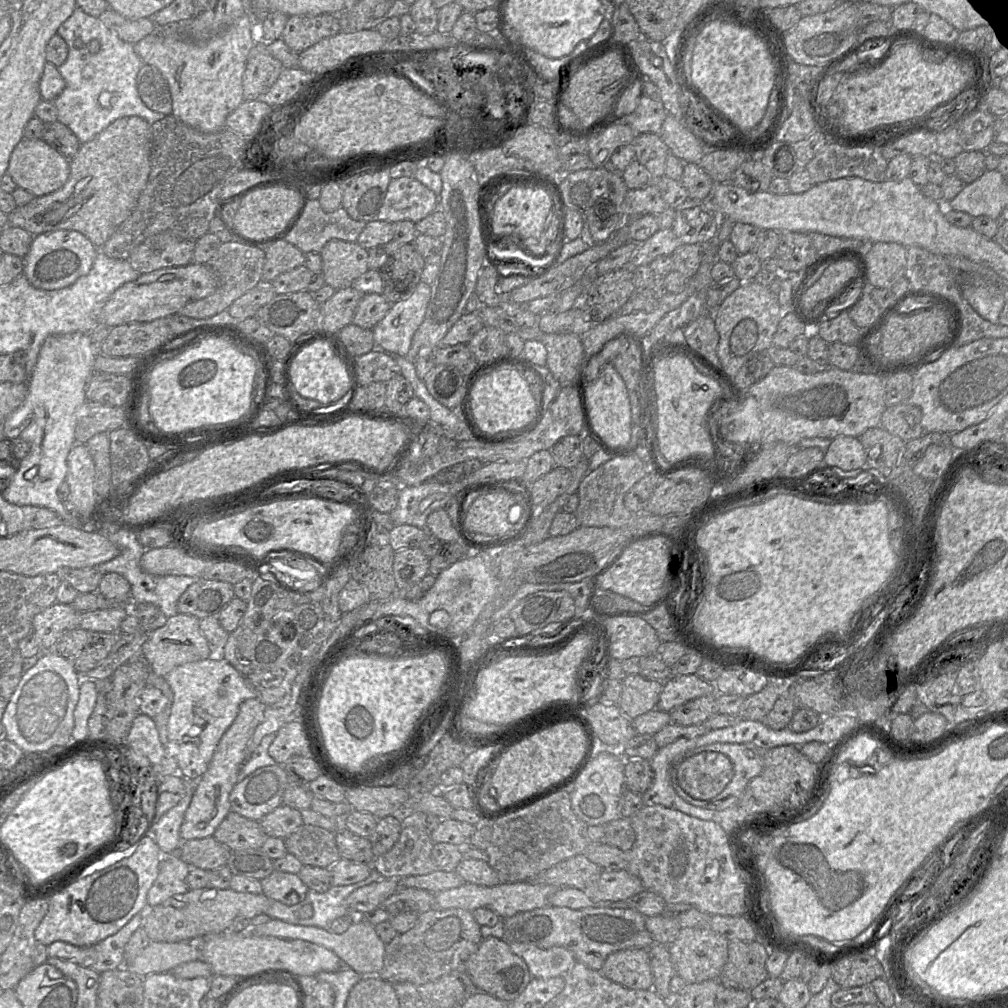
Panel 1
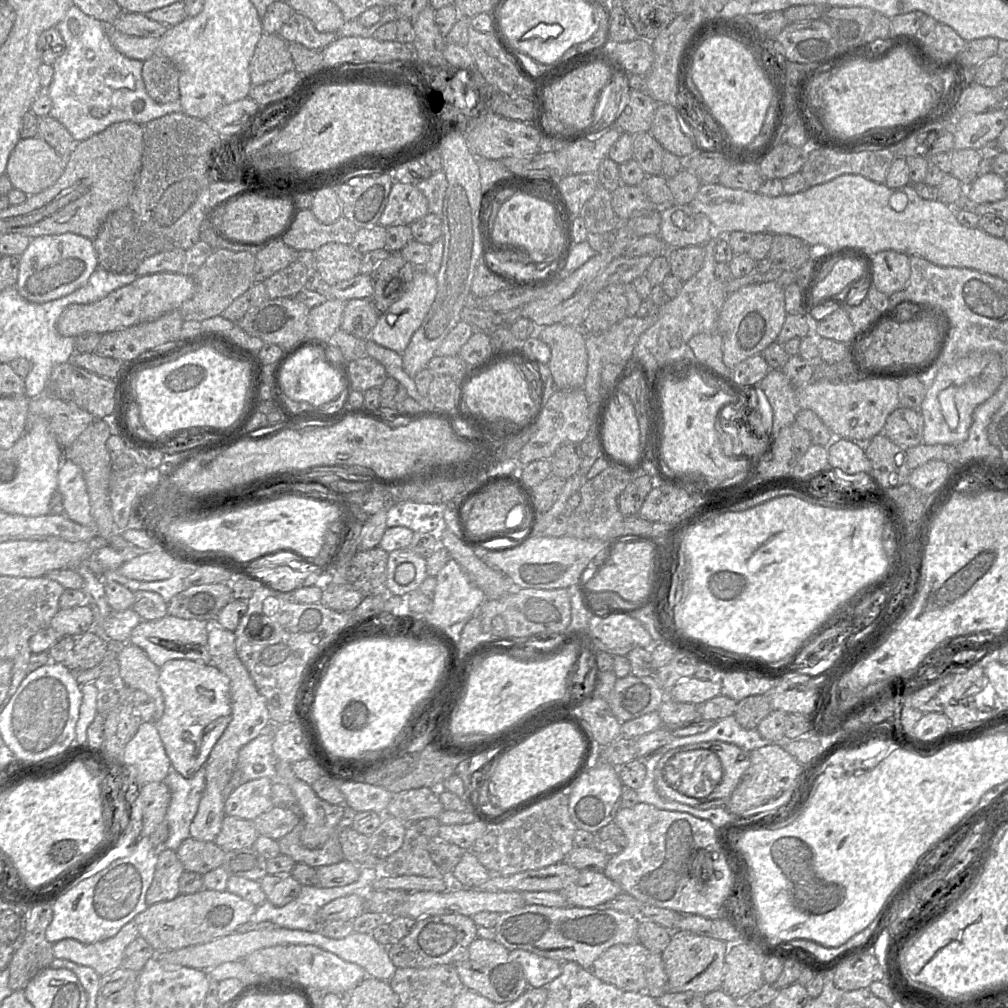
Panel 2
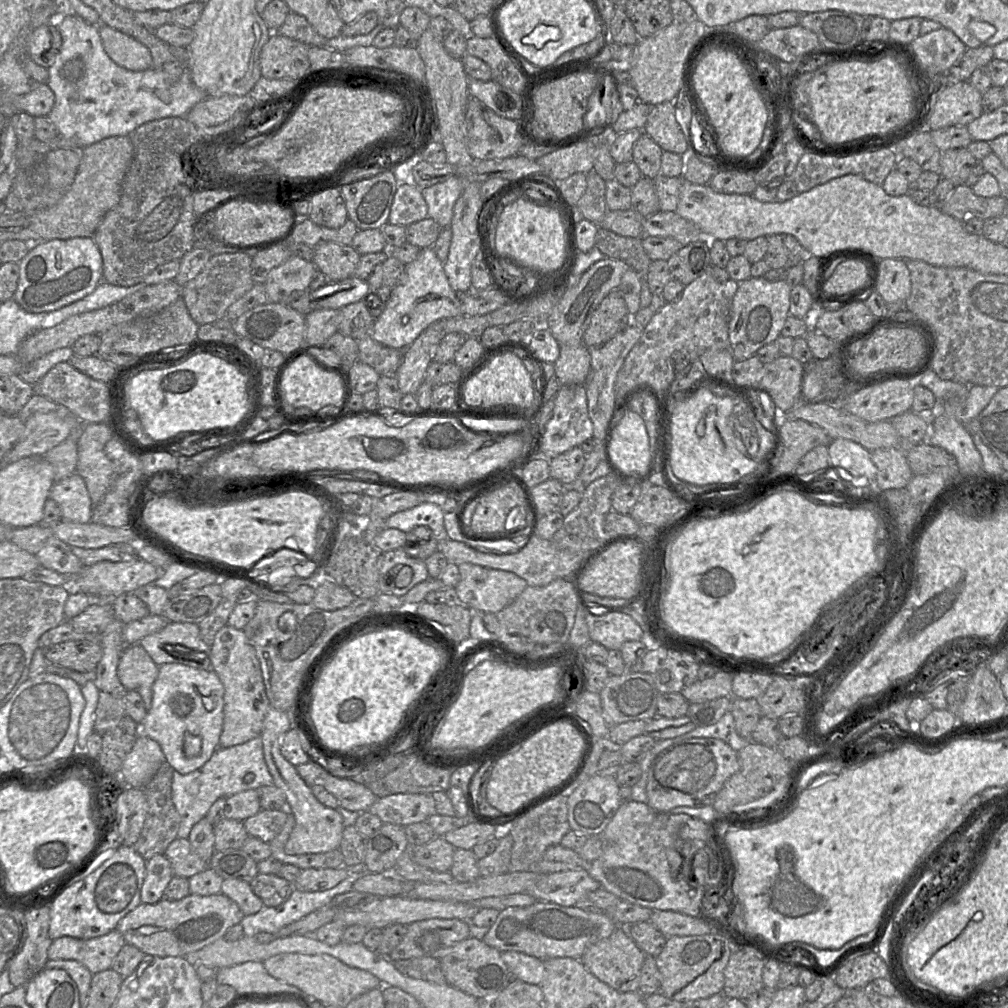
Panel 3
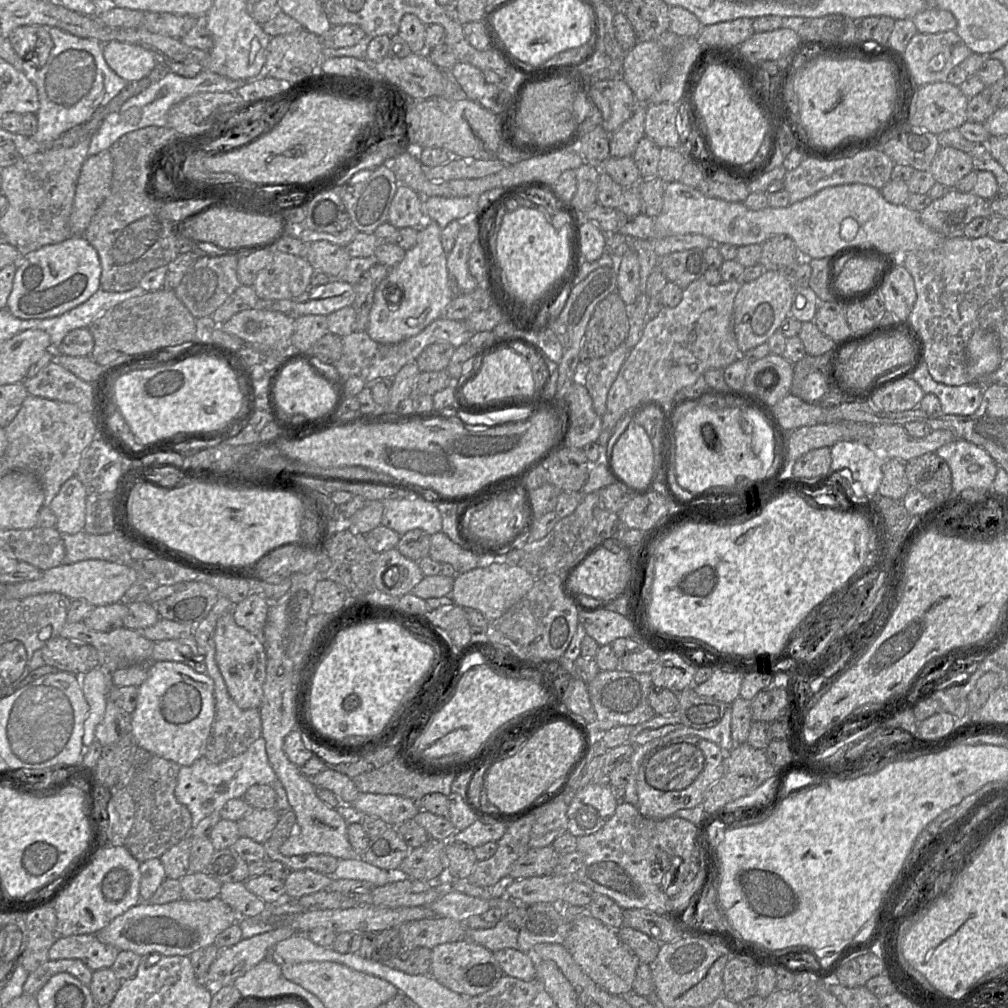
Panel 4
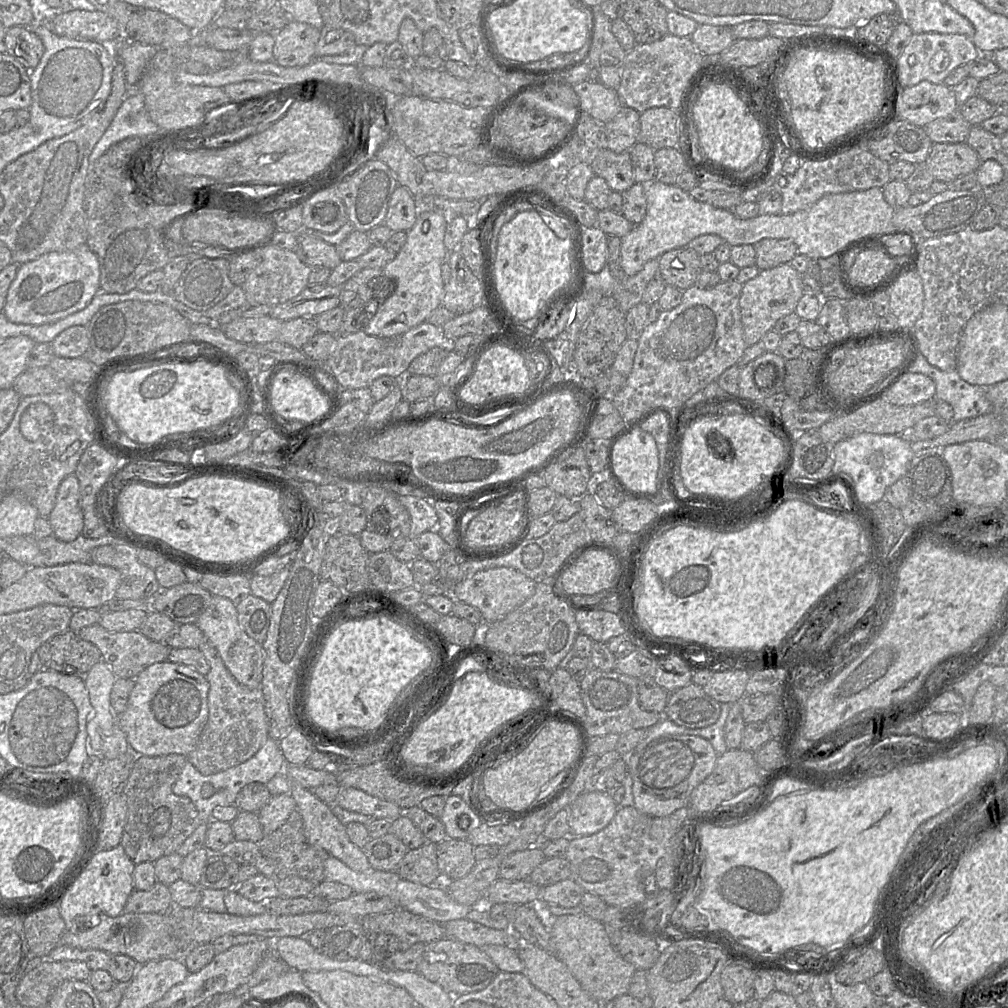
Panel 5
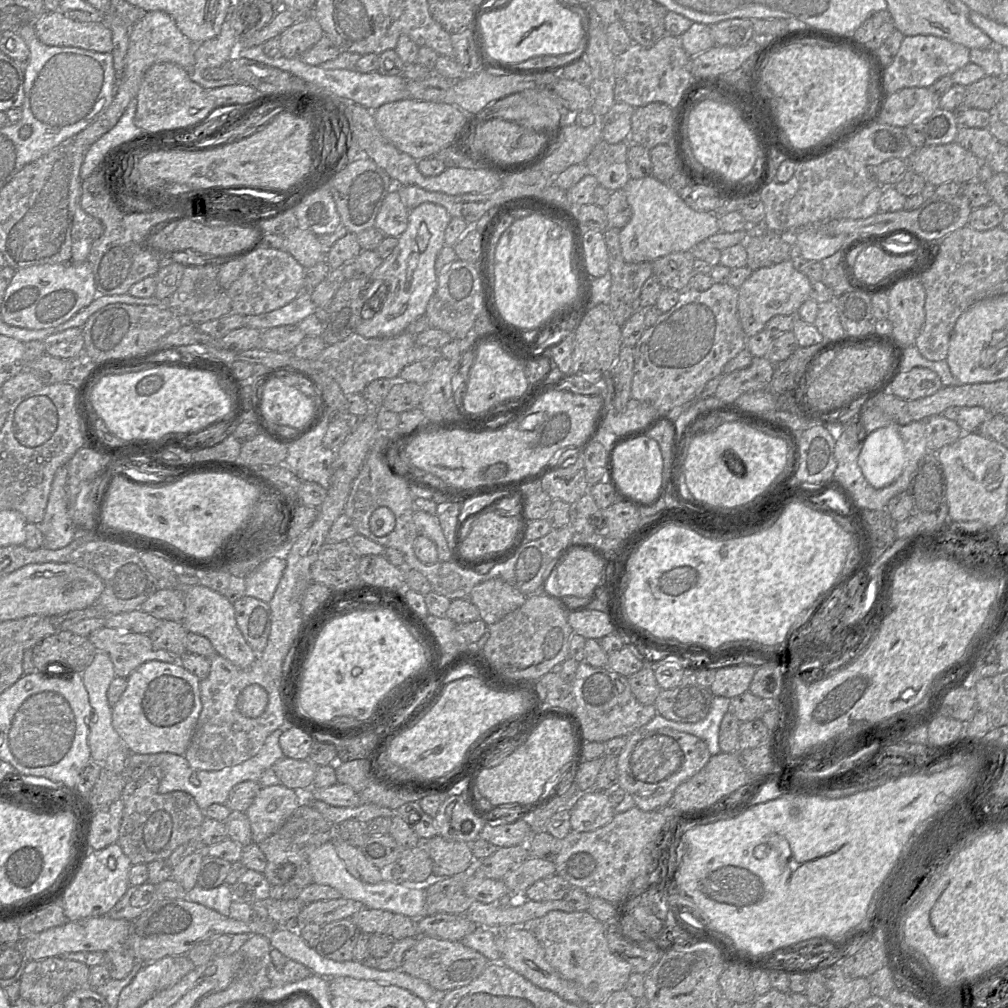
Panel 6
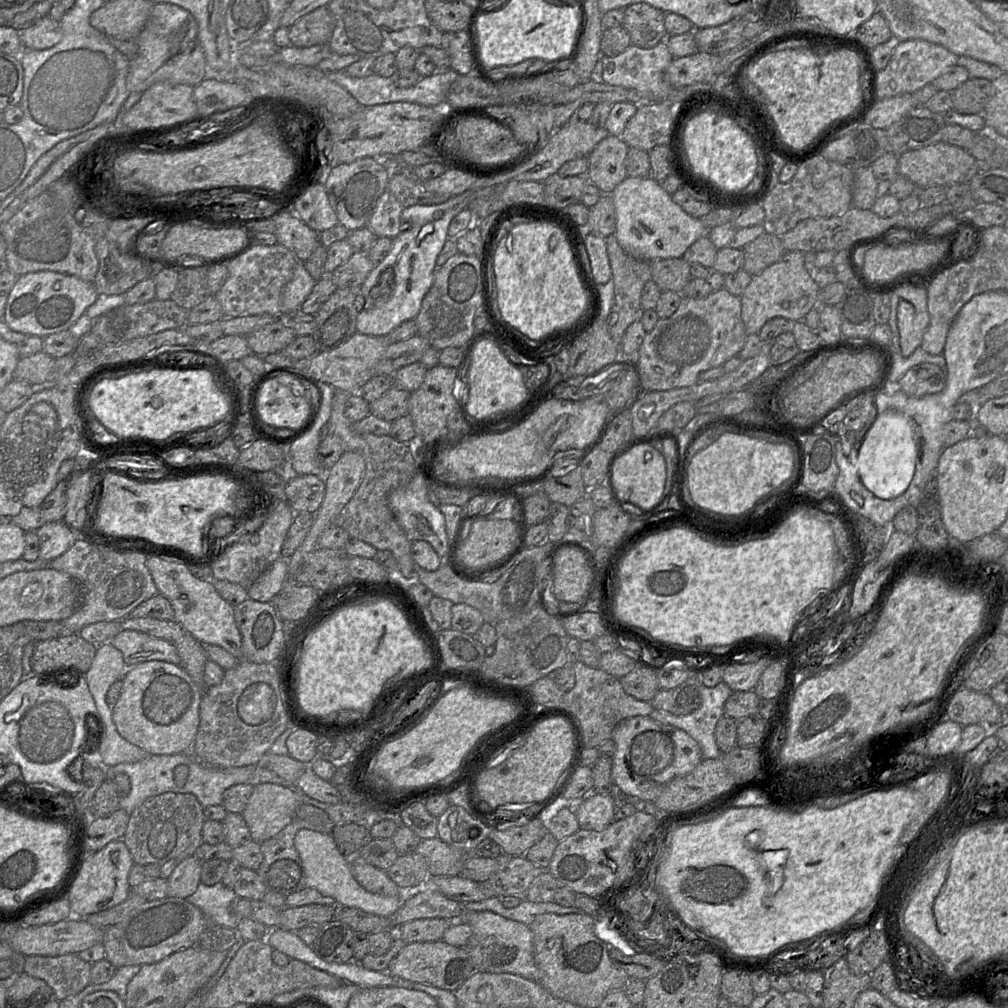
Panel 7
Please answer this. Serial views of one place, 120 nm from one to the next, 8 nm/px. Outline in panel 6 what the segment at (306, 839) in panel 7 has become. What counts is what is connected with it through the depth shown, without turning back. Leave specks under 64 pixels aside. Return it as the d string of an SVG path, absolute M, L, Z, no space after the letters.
M326 842L313 849L308 856L308 865L313 883L330 886L336 889L342 897L360 902L365 908L385 910L414 920L426 916L423 886L396 883L389 878L385 878L378 884L364 883L348 872L333 842Z

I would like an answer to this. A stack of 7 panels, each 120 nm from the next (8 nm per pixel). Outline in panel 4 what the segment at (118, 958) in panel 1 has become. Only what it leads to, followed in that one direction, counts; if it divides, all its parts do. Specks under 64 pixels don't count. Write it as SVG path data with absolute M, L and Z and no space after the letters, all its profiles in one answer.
M95 934L61 937L49 951L49 960L78 959L89 969L97 971L111 968L119 950L102 943Z

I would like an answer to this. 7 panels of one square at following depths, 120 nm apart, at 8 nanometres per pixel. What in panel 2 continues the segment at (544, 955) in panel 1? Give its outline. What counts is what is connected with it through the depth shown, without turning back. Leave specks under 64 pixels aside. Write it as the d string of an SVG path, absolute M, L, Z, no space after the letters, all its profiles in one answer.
M524 950L509 952L511 960L522 967L528 987L546 987L561 973L562 962L545 958Z

